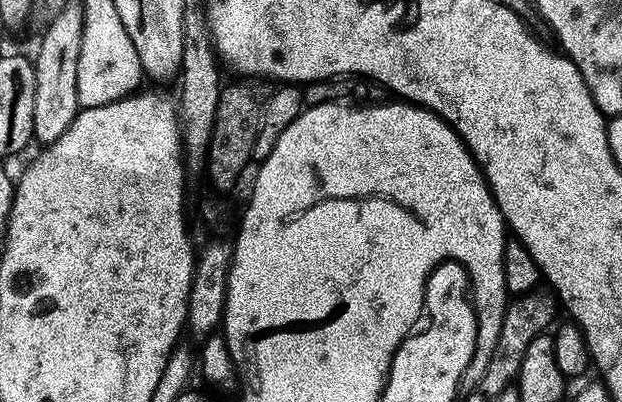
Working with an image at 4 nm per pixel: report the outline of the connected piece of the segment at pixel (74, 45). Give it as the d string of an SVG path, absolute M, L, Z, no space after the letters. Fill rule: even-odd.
M84 18L53 19L35 56L36 82L33 84L33 136L41 145L55 142L71 125L79 110L77 105L77 62L83 41Z

